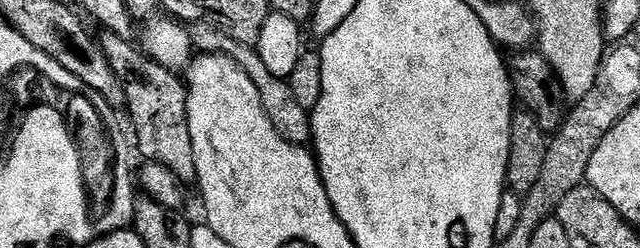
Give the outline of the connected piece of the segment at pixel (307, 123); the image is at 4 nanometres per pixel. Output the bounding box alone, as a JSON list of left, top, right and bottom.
[187,22,313,146]

